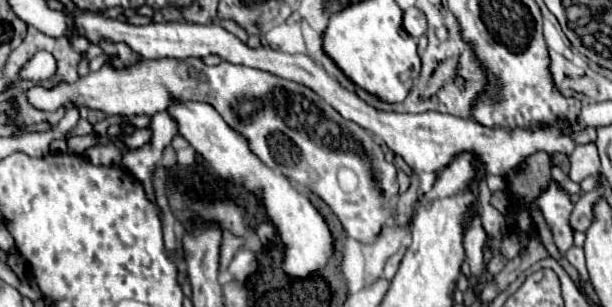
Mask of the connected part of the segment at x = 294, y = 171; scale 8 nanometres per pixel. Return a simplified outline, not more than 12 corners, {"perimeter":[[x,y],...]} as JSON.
{"perimeter":[[199,58],[33,86],[45,112],[211,104],[349,238],[393,220],[397,168],[311,88]]}

